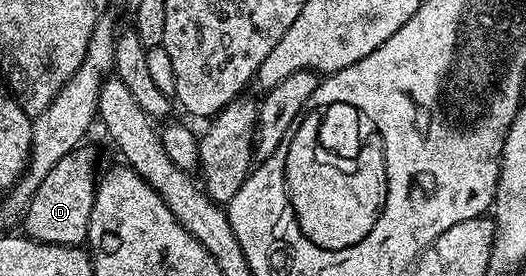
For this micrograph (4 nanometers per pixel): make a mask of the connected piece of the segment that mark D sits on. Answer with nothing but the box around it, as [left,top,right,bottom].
[24,146,99,246]

